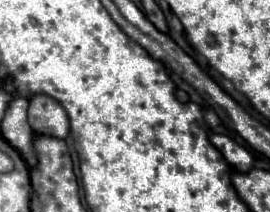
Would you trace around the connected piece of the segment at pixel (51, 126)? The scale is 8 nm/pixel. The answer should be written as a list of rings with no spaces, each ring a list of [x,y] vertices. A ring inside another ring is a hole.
[[[44,95],[32,97],[28,107],[28,117],[30,117],[32,131],[36,135],[66,139],[66,135],[70,133],[66,111],[62,109],[60,103],[56,103],[50,97],[44,97]]]

